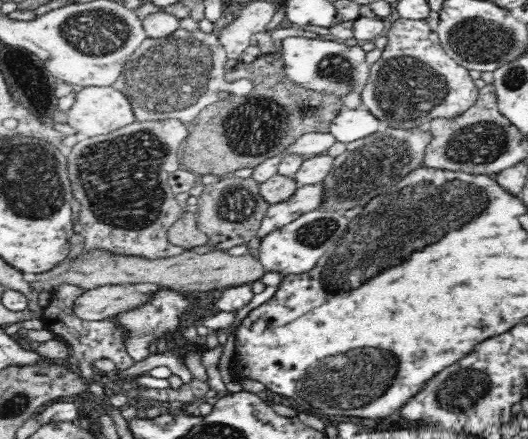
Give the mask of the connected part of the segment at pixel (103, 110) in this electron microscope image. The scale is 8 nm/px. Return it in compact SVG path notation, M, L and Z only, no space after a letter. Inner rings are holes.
M110 86L76 88L74 103L67 111L67 123L80 138L105 136L135 121L133 108L125 94Z

